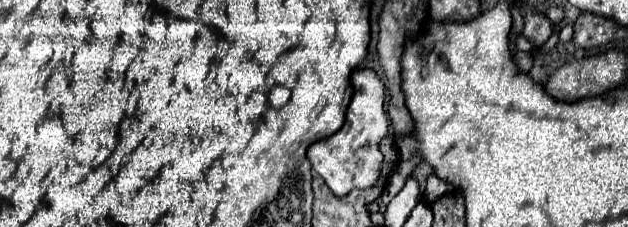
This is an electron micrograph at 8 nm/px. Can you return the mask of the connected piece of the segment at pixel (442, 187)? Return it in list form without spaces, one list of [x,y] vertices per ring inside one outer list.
[[[432,173],[427,178],[427,185],[423,196],[427,203],[432,203],[434,199],[438,199],[438,197],[442,197],[444,193],[448,193],[450,191],[450,183],[448,181],[444,181],[444,179],[440,179],[436,174]]]

